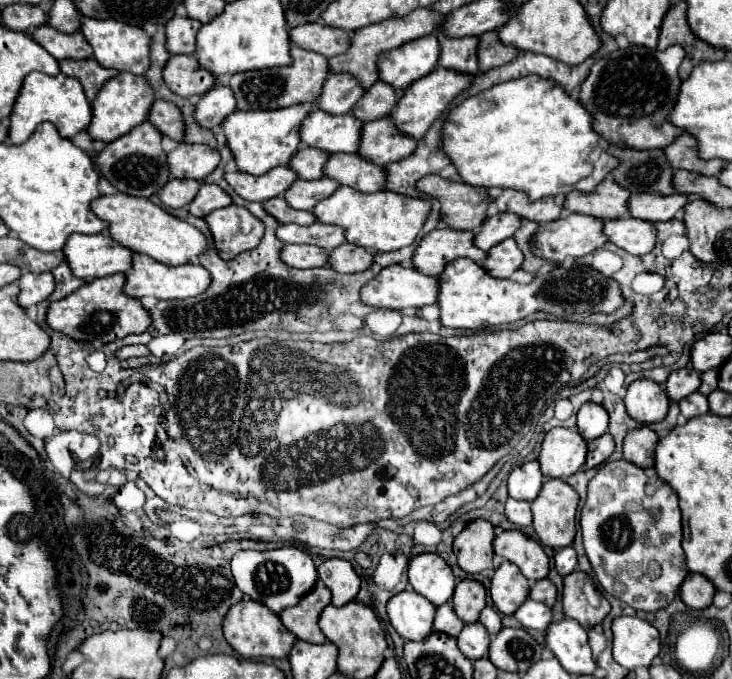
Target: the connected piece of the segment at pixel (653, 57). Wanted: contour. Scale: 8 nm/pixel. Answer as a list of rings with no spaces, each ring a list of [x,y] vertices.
[[[630,46],[626,50],[610,52],[594,62],[588,78],[580,86],[580,104],[592,114],[592,128],[604,140],[614,146],[626,146],[634,150],[664,148],[672,138],[680,136],[680,130],[672,130],[664,118],[676,102],[680,90],[678,66],[684,60],[680,46],[668,50],[648,50],[644,46]]]

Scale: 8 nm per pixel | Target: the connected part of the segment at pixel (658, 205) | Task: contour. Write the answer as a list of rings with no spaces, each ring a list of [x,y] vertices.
[[[632,194],[628,200],[628,210],[632,218],[646,222],[666,222],[672,220],[678,210],[686,206],[688,198],[684,194]]]

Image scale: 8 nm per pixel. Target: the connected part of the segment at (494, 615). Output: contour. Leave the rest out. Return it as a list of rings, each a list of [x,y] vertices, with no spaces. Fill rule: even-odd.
[[[486,606],[486,608],[482,610],[482,614],[480,614],[480,622],[488,628],[490,636],[496,636],[496,634],[500,632],[500,628],[502,628],[502,622],[500,622],[498,612],[496,612],[494,608],[490,608],[490,606]]]

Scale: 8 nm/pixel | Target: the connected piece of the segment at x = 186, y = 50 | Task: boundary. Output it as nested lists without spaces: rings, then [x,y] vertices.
[[[174,16],[166,22],[166,48],[170,54],[192,54],[192,42],[196,42],[196,30],[200,30],[200,22],[192,22],[190,18]]]

